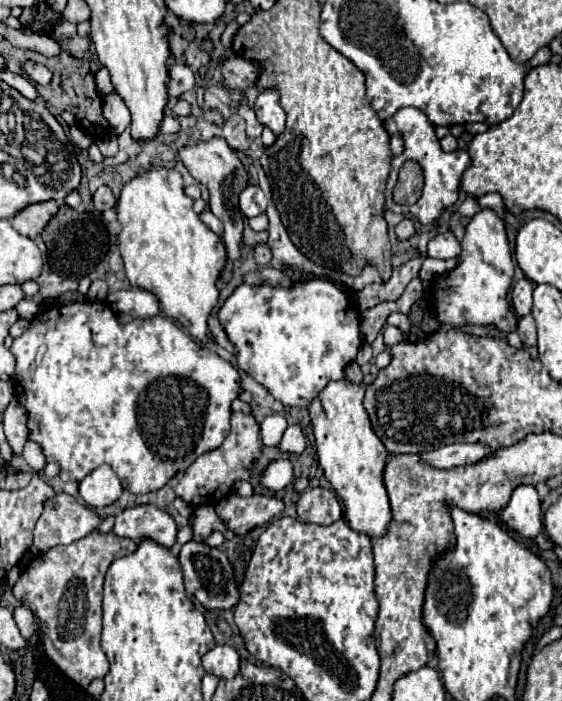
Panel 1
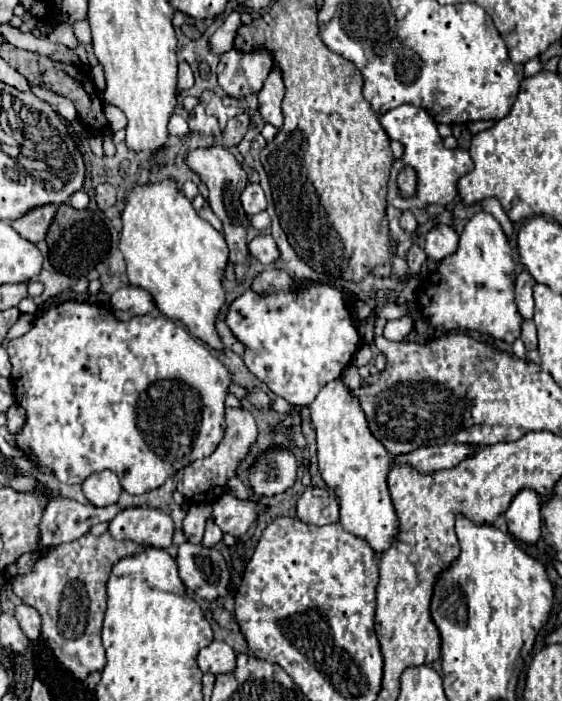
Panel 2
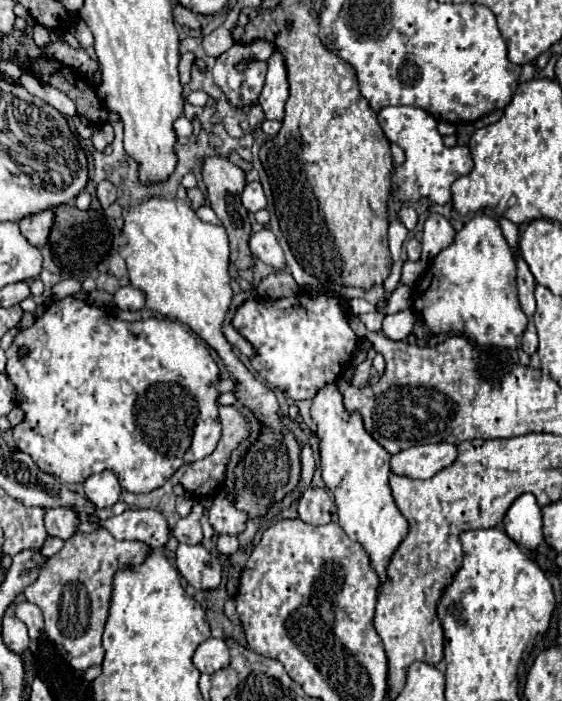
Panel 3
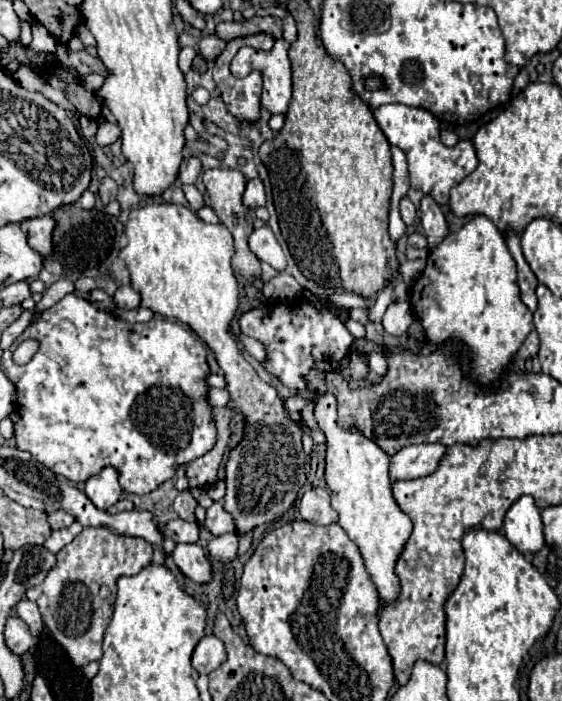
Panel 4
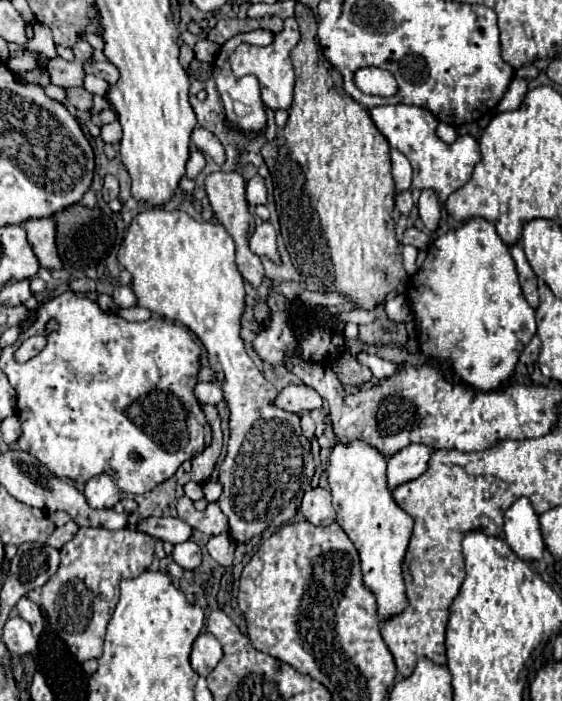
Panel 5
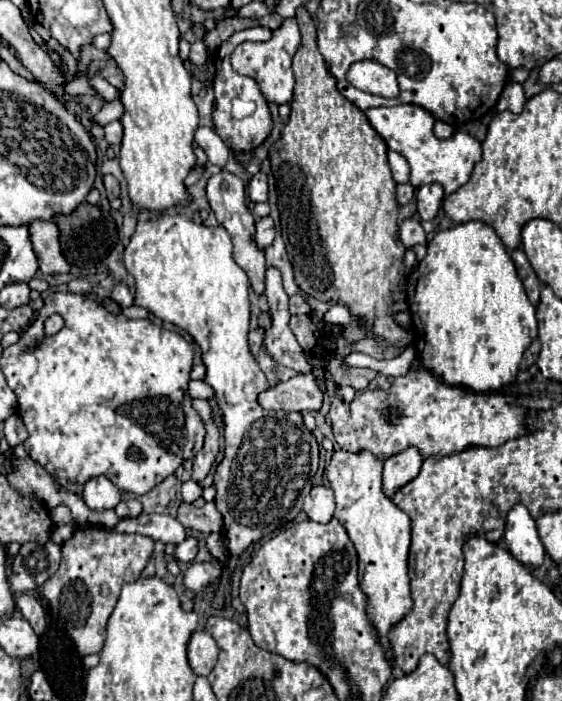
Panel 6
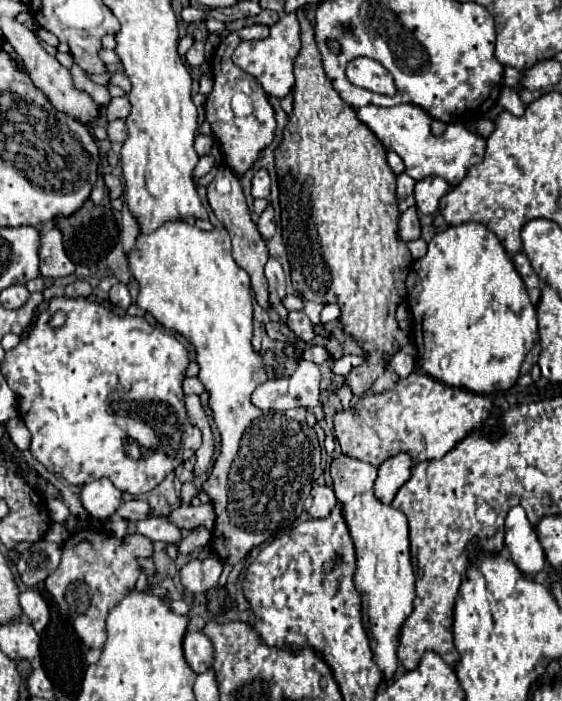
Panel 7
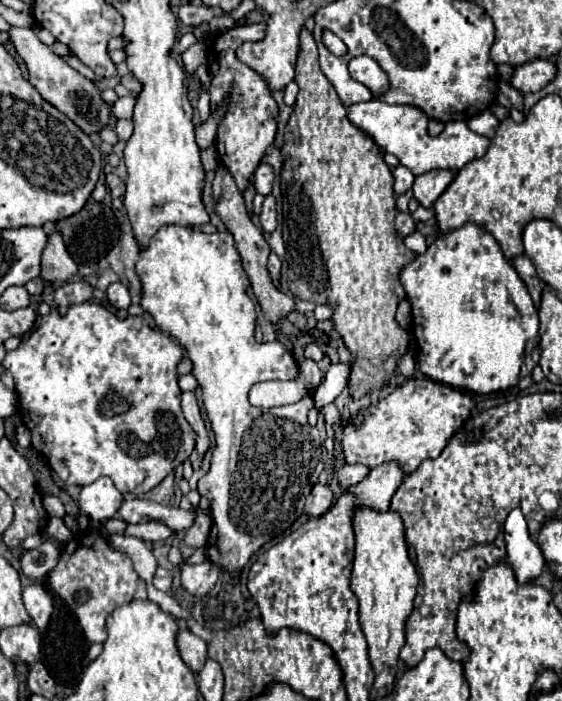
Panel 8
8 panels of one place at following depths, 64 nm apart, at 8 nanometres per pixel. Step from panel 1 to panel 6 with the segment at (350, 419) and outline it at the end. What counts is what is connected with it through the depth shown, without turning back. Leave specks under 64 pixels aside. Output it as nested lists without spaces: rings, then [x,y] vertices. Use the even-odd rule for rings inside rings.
[[[338,450],[334,452],[328,468],[326,468],[326,476],[328,482],[334,490],[334,502],[336,502],[336,520],[346,528],[350,540],[356,546],[358,552],[358,580],[360,580],[360,588],[362,592],[368,596],[368,614],[372,624],[378,630],[380,642],[386,650],[390,650],[390,644],[386,640],[388,630],[402,620],[410,608],[412,608],[412,598],[410,598],[410,580],[408,580],[408,548],[410,548],[410,516],[406,512],[402,512],[400,508],[396,508],[396,504],[384,496],[382,492],[382,462],[376,460],[376,456],[372,456],[372,452],[344,452]]]

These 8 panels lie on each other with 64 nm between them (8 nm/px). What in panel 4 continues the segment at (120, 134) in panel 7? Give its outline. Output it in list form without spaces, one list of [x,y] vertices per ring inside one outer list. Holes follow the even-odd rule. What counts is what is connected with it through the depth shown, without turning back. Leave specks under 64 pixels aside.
[[[100,122],[98,132],[96,132],[96,142],[98,146],[110,146],[120,138],[120,128],[110,122]]]

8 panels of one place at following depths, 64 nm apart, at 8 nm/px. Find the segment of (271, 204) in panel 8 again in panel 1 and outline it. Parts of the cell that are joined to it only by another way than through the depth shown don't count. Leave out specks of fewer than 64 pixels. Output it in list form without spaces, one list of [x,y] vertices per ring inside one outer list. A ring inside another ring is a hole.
[[[258,244],[254,248],[254,260],[256,260],[258,266],[266,266],[270,262],[270,258],[272,258],[272,252],[270,252],[270,248],[266,244]]]

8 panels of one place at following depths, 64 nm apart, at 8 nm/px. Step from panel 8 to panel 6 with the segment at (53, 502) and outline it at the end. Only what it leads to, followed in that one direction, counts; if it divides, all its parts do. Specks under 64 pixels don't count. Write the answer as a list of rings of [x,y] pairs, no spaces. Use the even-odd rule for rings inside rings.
[[[58,506],[58,508],[54,508],[54,510],[50,512],[50,516],[52,516],[52,520],[54,520],[56,526],[62,526],[62,524],[66,524],[66,522],[72,520],[72,516],[70,516],[70,512],[68,512],[66,506]]]

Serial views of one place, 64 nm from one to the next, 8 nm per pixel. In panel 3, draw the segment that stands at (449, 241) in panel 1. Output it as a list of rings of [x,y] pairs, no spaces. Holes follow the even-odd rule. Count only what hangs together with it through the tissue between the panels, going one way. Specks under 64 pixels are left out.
[[[438,214],[428,216],[422,234],[424,234],[424,236],[422,236],[421,254],[423,261],[438,256],[444,248],[448,248],[448,244],[452,244],[452,240],[454,240],[454,236],[456,236],[452,224],[450,224],[446,218],[438,216]]]

